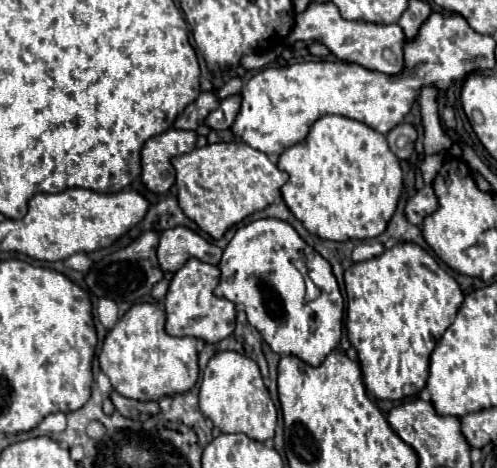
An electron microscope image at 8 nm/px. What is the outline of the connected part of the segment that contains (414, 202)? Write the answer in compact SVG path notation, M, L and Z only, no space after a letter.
M425 186L423 190L419 190L415 196L411 196L405 204L405 218L419 226L423 222L423 218L427 214L431 214L433 210L437 208L437 198L433 194L433 188L431 186Z

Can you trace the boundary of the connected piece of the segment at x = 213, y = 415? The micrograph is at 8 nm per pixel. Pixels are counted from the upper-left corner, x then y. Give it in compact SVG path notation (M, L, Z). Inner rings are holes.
M219 352L209 360L201 380L199 408L221 432L243 432L259 442L271 440L275 434L275 404L271 402L269 390L263 384L259 366L243 354Z

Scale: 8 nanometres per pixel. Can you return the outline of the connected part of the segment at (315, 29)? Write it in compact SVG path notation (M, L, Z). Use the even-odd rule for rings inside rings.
M333 2L325 4L309 4L303 14L297 16L295 28L289 36L293 42L297 40L315 40L325 44L339 60L359 64L367 70L377 70L387 76L397 76L405 70L403 46L405 34L397 24L375 24L361 20L345 20L339 16L339 10Z

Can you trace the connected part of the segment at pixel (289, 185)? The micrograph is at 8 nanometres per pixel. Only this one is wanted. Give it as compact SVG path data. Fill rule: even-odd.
M335 114L321 116L311 126L303 142L281 152L277 166L289 174L289 180L281 188L287 208L305 226L305 230L325 240L341 242L349 238L363 240L379 236L385 230L391 214L395 212L399 196L403 192L401 166L397 156L389 150L385 136L363 122L345 116L335 116Z

